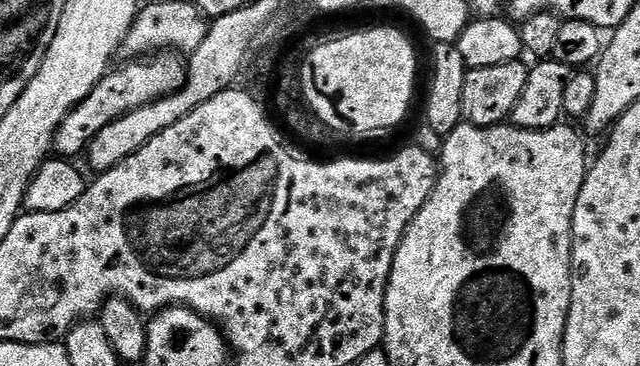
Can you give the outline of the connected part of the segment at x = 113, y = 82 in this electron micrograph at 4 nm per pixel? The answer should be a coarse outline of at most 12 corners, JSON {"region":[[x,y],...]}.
{"region":[[175,51],[102,77],[56,130],[75,159],[111,121],[178,92],[188,62]]}

